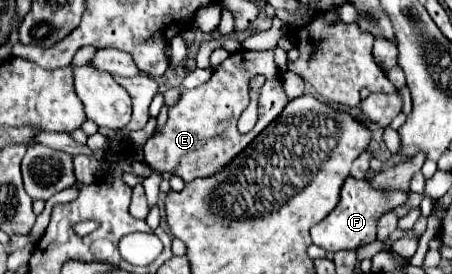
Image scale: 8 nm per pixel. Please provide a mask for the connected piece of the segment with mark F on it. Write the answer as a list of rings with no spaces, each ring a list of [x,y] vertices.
[[[347,178],[347,182],[343,184],[341,202],[337,204],[337,208],[329,216],[325,216],[323,222],[311,228],[313,244],[327,252],[339,252],[339,250],[355,250],[363,244],[375,242],[379,218],[391,212],[393,208],[403,206],[407,202],[407,196],[409,196],[409,190],[379,190],[365,180]]]

